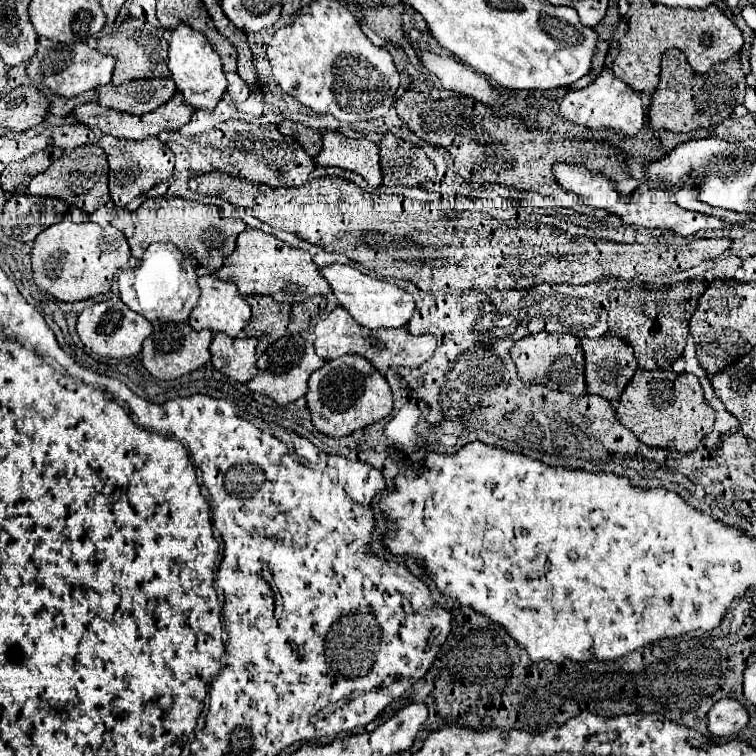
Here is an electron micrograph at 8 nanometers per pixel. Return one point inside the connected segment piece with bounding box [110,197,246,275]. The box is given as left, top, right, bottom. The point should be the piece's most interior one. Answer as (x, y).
(205, 238)

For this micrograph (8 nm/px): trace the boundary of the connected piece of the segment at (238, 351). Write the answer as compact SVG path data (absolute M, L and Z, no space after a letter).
M216 333L210 345L212 365L236 379L236 381L250 381L256 371L256 339L254 337L228 337L226 333Z

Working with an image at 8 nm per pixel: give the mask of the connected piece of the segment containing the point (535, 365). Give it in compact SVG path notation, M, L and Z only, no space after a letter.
M534 333L514 343L512 361L518 369L518 375L528 383L540 383L556 391L570 393L574 397L586 393L586 379L584 379L584 349L580 339L574 335L560 335L560 333Z

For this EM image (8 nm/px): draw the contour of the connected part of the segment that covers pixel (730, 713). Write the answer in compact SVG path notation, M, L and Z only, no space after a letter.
M720 699L708 713L708 731L714 737L730 737L744 729L748 723L748 711L734 699Z

